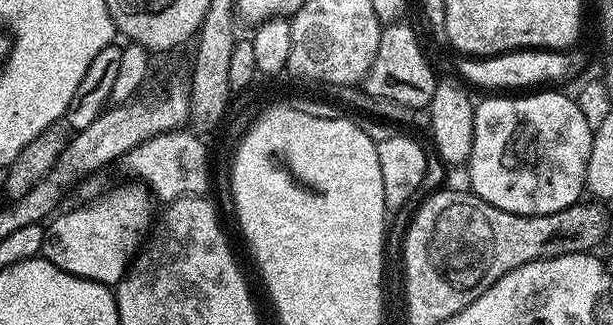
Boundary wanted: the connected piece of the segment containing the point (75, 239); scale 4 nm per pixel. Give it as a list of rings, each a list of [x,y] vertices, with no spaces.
[[[135,182],[124,184],[127,184],[124,188],[112,187],[72,212],[60,211],[46,225],[42,259],[53,262],[53,266],[74,276],[98,284],[118,285],[153,228],[152,193]]]

